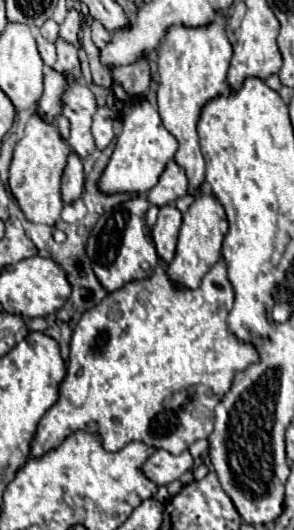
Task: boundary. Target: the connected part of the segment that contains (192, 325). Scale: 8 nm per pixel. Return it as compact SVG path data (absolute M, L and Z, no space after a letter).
M223 261L211 267L195 291L173 287L165 275L165 263L159 263L151 277L109 293L103 303L85 311L73 331L69 367L65 379L59 383L59 399L39 421L29 457L43 457L75 431L97 431L105 451L119 451L131 441L141 441L147 447L179 455L197 439L207 439L213 431L215 405L231 387L233 373L259 361L257 349L239 341L227 329L225 319L233 307L233 299L233 287Z

